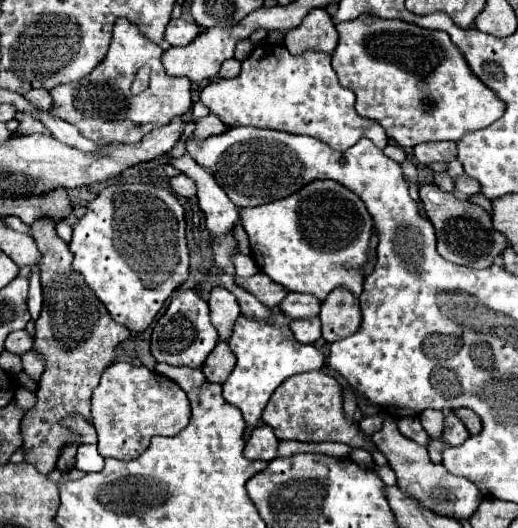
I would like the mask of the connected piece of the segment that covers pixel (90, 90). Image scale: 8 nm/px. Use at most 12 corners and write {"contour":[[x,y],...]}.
{"contour":[[117,19],[105,59],[51,91],[53,117],[137,143],[191,109],[191,81]]}

